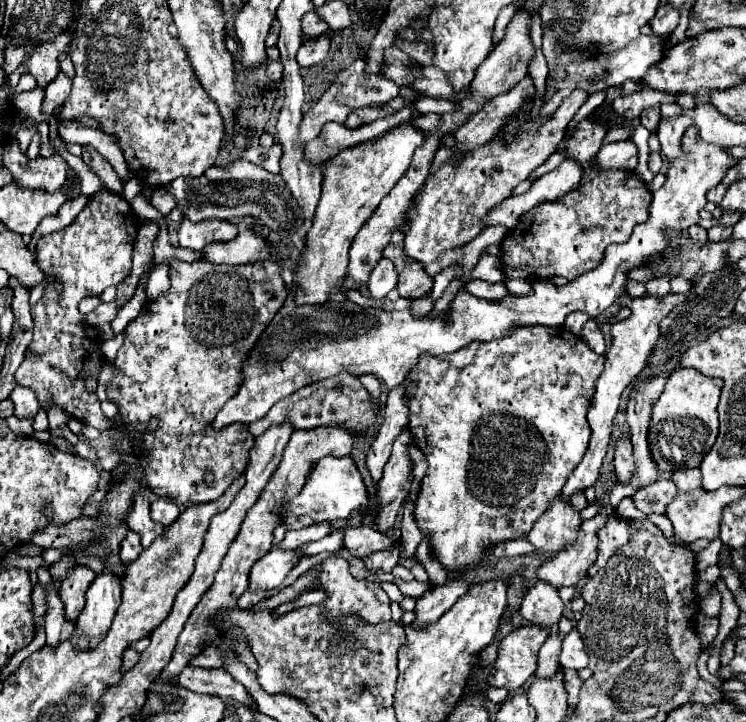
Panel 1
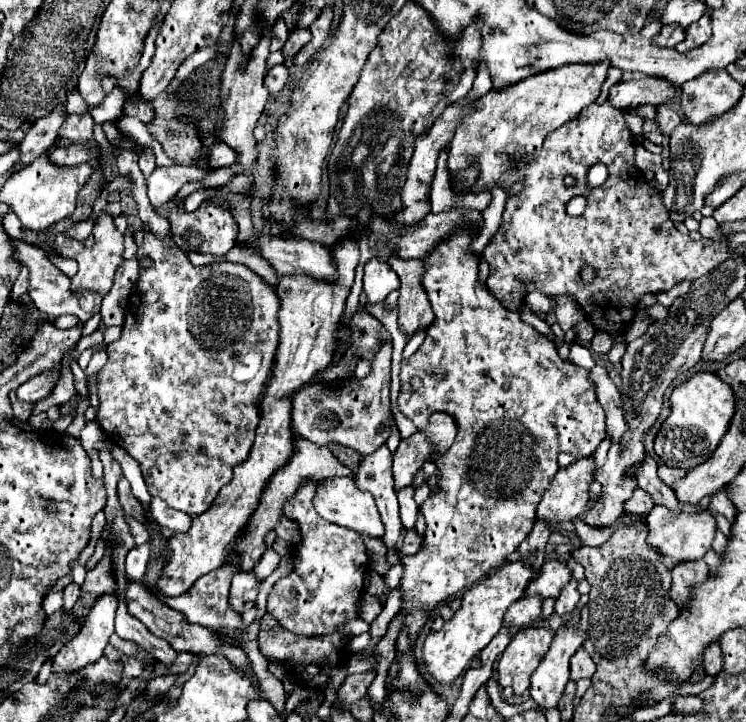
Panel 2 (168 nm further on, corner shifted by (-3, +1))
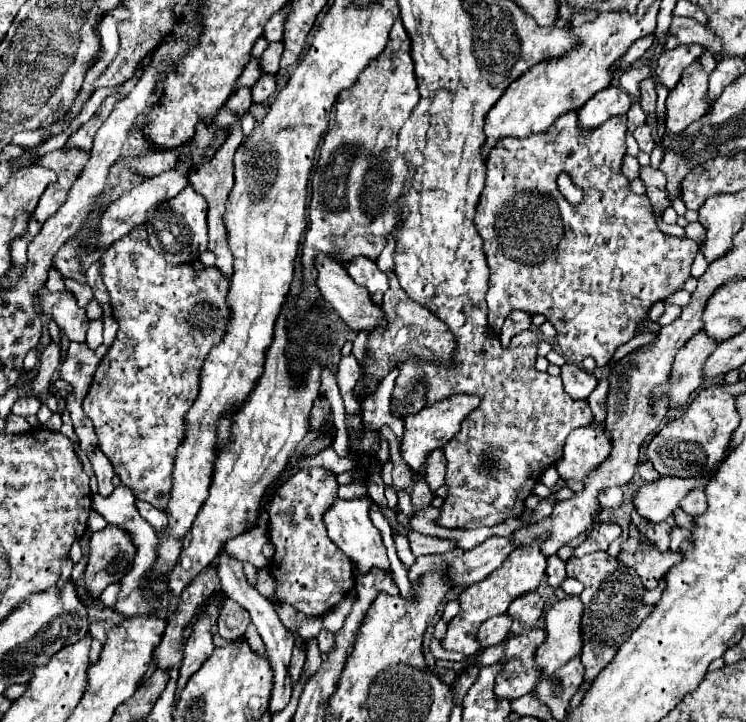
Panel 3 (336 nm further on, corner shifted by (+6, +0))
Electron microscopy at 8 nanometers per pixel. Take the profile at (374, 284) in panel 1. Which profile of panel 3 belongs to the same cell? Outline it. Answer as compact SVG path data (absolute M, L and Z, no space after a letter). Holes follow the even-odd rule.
M353 257L347 263L347 273L357 285L365 287L369 293L377 293L377 291L385 293L387 287L389 287L387 275L381 273L379 267L365 257Z

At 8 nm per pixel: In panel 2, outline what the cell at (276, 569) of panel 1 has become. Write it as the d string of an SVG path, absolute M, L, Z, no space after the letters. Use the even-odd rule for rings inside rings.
M254 572L234 574L232 586L230 586L230 604L234 606L234 610L244 612L244 602L256 600L260 584L262 584L262 580Z

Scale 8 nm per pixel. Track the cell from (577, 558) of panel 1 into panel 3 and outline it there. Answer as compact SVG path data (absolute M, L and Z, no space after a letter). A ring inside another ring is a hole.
M527 593L527 595L521 595L517 597L511 605L509 605L509 617L511 619L517 619L521 621L525 627L533 627L539 617L541 617L541 611L543 611L543 601L539 597L539 593Z

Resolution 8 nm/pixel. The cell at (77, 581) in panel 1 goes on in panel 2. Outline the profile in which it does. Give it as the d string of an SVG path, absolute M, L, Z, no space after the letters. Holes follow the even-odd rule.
M110 550L104 552L102 560L88 570L84 584L80 586L80 602L84 606L92 606L96 596L100 594L114 594L114 576L112 576L112 568L110 568Z

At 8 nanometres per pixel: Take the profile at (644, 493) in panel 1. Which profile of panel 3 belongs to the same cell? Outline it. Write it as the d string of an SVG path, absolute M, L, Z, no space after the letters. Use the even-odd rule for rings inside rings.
M609 487L599 495L599 503L603 507L611 507L611 509L619 509L623 505L623 491L621 487Z

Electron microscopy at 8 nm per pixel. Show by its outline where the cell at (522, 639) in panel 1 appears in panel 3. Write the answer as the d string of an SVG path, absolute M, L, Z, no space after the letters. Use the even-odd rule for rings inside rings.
M525 629L521 635L513 635L507 641L507 655L505 655L505 667L495 679L495 695L505 699L517 699L525 693L533 691L535 679L539 675L537 663L535 663L535 651L545 641L543 629Z

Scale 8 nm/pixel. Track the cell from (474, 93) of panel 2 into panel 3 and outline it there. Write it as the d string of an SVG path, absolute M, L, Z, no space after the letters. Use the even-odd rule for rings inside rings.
M390 234L387 238L387 245L385 249L381 252L381 255L378 257L376 263L379 269L383 272L394 271L394 259L393 253L395 252L395 237L393 234Z

